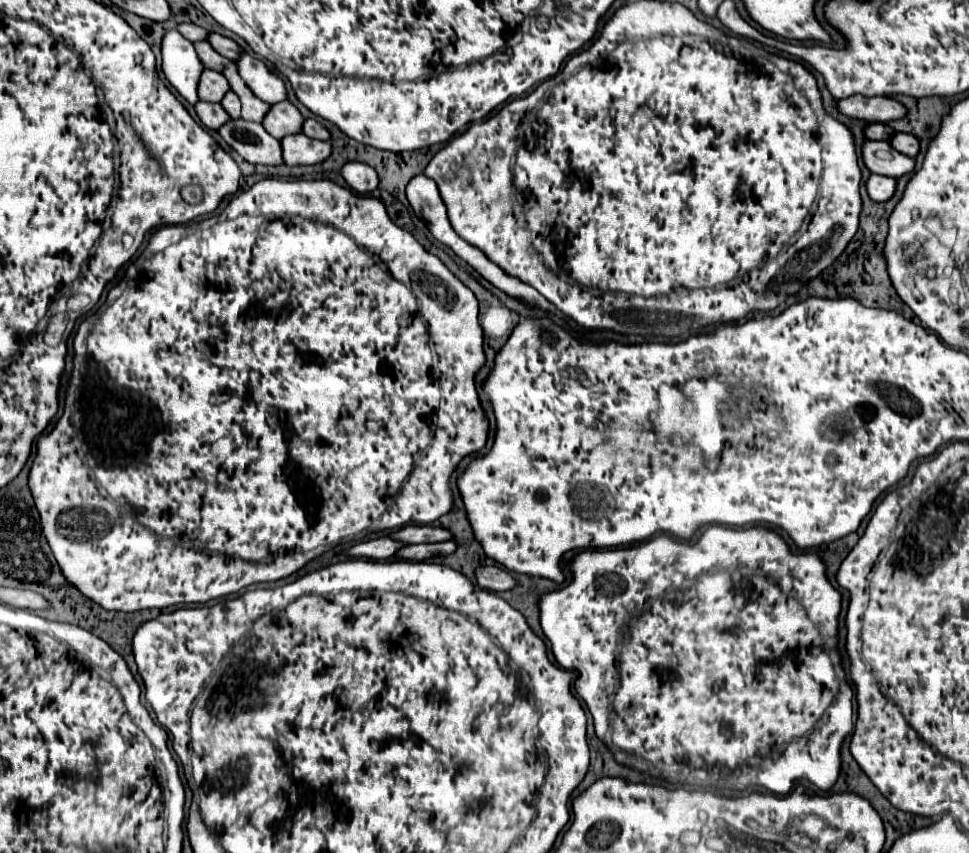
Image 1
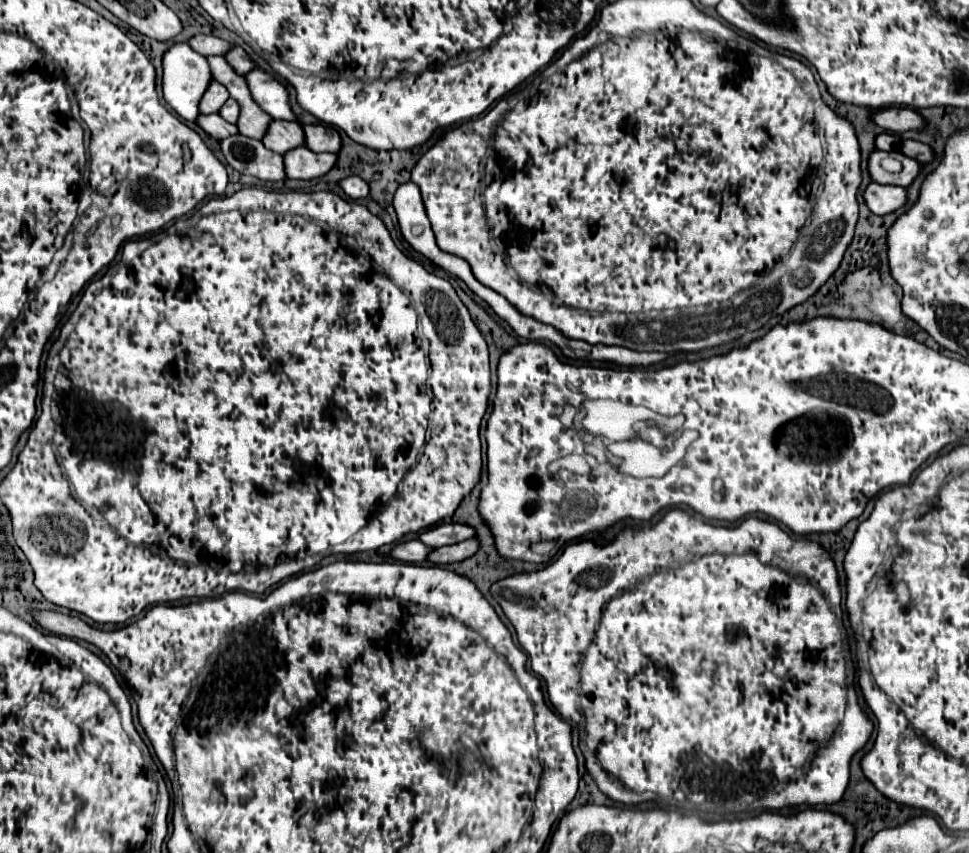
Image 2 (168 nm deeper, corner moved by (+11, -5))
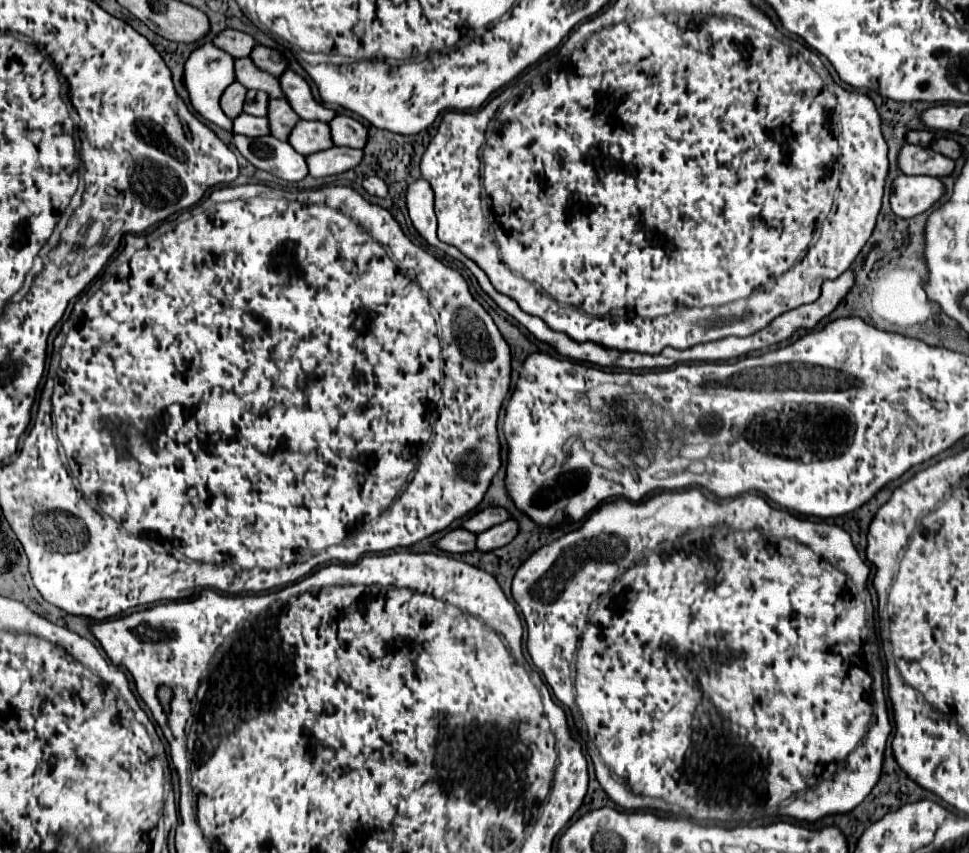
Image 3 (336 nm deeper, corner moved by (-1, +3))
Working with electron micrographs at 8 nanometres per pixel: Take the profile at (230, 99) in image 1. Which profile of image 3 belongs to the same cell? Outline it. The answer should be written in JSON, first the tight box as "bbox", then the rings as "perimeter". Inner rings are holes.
{"bbox":[245,89,269,115],"perimeter":[[[251,89],[247,93],[245,99],[245,113],[249,115],[267,115],[267,107],[269,107],[269,95],[265,95],[265,91],[255,91]]]}

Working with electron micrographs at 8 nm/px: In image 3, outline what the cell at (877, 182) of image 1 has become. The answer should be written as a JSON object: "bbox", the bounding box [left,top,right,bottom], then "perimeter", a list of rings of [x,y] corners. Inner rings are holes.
{"bbox":[891,175,945,219],"perimeter":[[[899,175],[893,181],[891,209],[895,215],[909,219],[931,209],[945,195],[945,185],[937,177]]]}

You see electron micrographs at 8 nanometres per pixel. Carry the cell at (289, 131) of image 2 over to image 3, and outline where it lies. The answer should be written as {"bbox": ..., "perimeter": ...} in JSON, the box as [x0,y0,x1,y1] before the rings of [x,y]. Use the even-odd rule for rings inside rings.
{"bbox":[289,121,333,157],"perimeter":[[[299,121],[289,137],[289,143],[305,157],[333,147],[329,125],[321,121]]]}

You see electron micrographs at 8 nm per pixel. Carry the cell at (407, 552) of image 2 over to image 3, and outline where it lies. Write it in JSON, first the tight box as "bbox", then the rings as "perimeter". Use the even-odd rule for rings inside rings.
{"bbox":[437,529,477,553],"perimeter":[[[453,529],[445,533],[441,541],[437,541],[437,547],[451,553],[467,553],[475,549],[475,541],[477,541],[477,533],[471,533],[467,529]]]}

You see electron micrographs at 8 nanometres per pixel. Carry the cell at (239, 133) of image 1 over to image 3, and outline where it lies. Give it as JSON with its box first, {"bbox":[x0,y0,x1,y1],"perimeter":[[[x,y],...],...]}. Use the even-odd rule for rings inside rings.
{"bbox":[235,135,309,181],"perimeter":[[[235,135],[235,145],[239,153],[253,163],[257,169],[269,171],[285,181],[301,181],[309,175],[305,157],[299,155],[289,143],[283,143],[271,135],[265,137],[245,137]]]}

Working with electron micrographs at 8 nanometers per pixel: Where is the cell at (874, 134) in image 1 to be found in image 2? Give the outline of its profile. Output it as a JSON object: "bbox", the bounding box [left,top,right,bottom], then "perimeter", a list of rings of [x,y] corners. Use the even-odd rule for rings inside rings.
{"bbox":[875,133,901,151],"perimeter":[[[881,133],[877,137],[877,141],[875,141],[875,149],[879,149],[879,151],[895,151],[899,147],[899,143],[901,143],[901,139],[897,135]]]}

